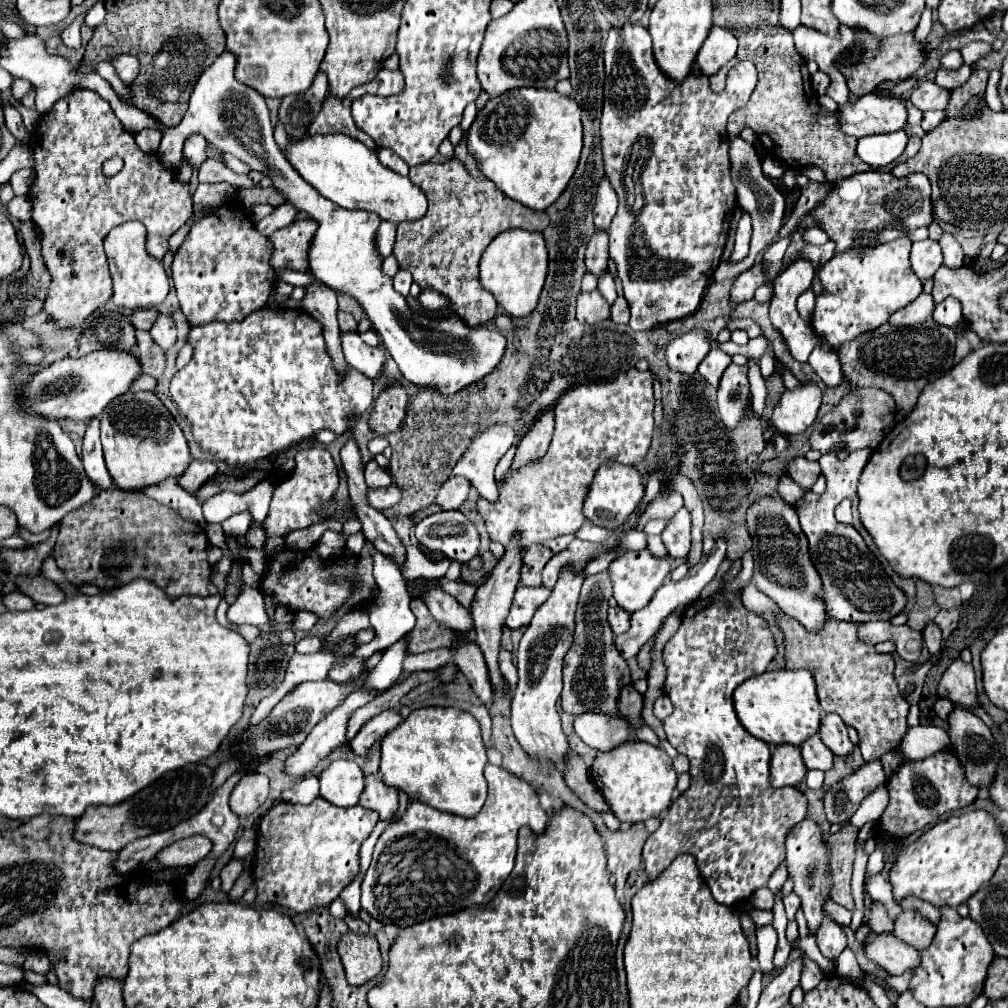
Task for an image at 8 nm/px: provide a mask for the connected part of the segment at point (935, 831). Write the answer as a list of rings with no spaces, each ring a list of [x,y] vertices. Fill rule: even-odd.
[[[975,810],[963,816],[949,816],[923,832],[895,860],[889,872],[893,898],[895,902],[901,902],[907,896],[915,896],[937,908],[957,908],[991,880],[1005,850],[1007,842],[991,814]]]

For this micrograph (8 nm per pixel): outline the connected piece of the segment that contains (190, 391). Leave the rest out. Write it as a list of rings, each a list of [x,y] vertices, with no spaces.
[[[277,308],[277,310],[259,310],[259,312],[251,312],[251,316],[247,316],[243,322],[239,324],[223,324],[223,322],[213,322],[207,326],[197,326],[191,328],[187,334],[187,342],[193,346],[193,358],[191,362],[179,372],[175,374],[175,378],[171,380],[171,398],[173,402],[177,402],[181,414],[193,424],[193,436],[195,440],[207,450],[211,452],[217,460],[225,460],[231,468],[235,466],[253,466],[257,460],[267,458],[273,452],[279,450],[287,450],[289,446],[293,446],[295,442],[301,442],[305,438],[311,438],[319,428],[329,428],[333,430],[337,436],[345,434],[349,430],[349,422],[351,418],[357,422],[363,412],[367,412],[373,404],[373,380],[367,380],[367,376],[355,372],[355,368],[345,366],[343,374],[339,374],[331,362],[331,356],[327,352],[325,346],[325,338],[323,338],[323,328],[321,324],[305,310],[299,308]]]

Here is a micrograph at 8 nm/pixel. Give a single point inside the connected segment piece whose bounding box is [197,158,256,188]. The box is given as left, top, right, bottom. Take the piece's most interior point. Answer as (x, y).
(212, 170)

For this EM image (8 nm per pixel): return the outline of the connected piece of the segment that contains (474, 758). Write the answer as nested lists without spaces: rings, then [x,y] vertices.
[[[419,708],[413,710],[395,730],[391,730],[381,740],[381,778],[385,784],[393,788],[401,788],[411,800],[419,800],[429,804],[431,808],[457,814],[463,818],[473,818],[485,804],[487,798],[487,782],[483,776],[483,768],[487,764],[485,744],[481,740],[479,722],[459,708]]]

